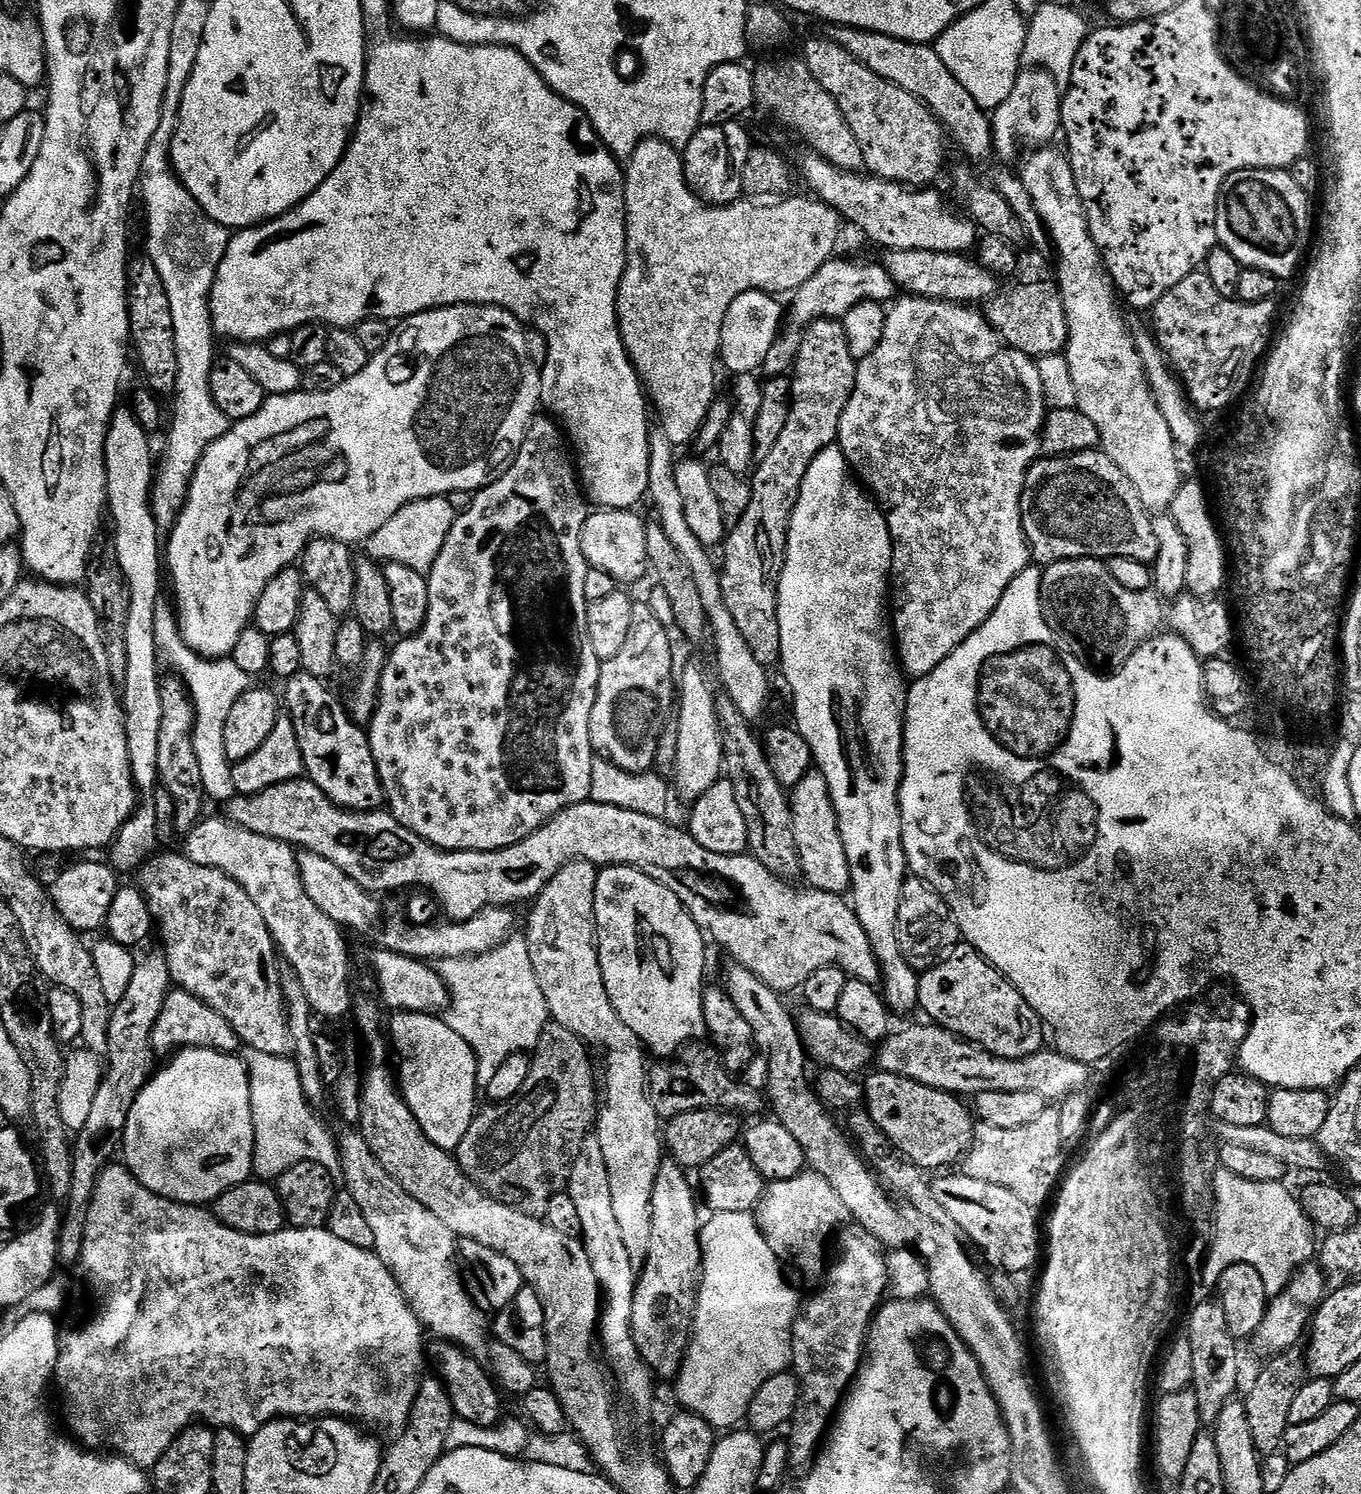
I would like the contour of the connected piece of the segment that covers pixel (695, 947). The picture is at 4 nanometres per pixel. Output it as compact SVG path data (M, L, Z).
M618 864L601 867L599 874L596 883L596 939L600 946L600 965L606 990L622 1022L640 1036L645 1049L653 1057L675 1057L675 1052L683 1044L708 1036L704 1017L704 971L708 968L708 956L704 953L706 933L667 886L640 869Z

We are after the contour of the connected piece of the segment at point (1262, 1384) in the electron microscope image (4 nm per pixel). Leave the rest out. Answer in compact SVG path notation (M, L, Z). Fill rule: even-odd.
M1303 1347L1288 1348L1285 1352L1273 1355L1272 1360L1260 1372L1260 1377L1252 1384L1245 1404L1250 1418L1250 1430L1254 1434L1256 1448L1262 1454L1276 1454L1284 1443L1284 1432L1288 1429L1290 1402L1298 1394L1300 1385L1309 1379L1308 1357Z

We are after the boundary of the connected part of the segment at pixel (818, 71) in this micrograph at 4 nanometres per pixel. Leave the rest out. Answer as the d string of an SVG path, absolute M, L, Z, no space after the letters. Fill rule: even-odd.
M827 38L810 41L804 48L802 59L813 78L838 102L850 130L854 130L854 138L858 138L858 146L864 155L864 168L871 175L909 186L928 186L936 182L932 180L938 179L940 171L944 168L946 129L940 123L940 119L922 101L914 98L914 94L902 90L902 86L894 86L894 82L878 78L874 70L858 62L858 58L854 58L845 48Z

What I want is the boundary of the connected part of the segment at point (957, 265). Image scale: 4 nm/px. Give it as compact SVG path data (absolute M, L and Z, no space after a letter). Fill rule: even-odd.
M888 250L883 253L883 256L882 263L891 274L897 289L913 296L978 306L983 302L991 302L1002 291L1001 277L995 272L986 270L980 265L979 259L968 254L934 250L898 250L896 252Z

